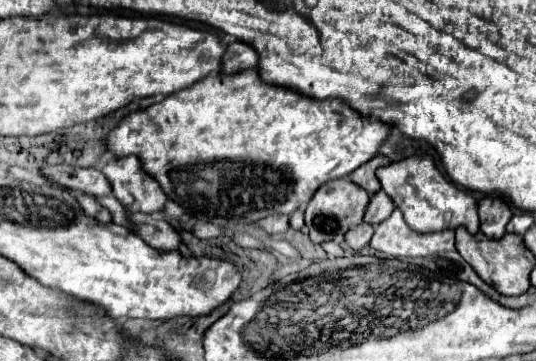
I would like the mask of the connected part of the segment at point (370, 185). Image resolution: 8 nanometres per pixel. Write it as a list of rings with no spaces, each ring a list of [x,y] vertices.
[[[378,154],[378,156],[374,156],[370,162],[366,162],[366,164],[362,164],[360,168],[356,168],[352,174],[350,174],[350,180],[354,182],[354,184],[358,184],[360,188],[364,188],[370,196],[372,194],[376,194],[378,190],[380,190],[380,180],[376,178],[376,168],[378,166],[384,166],[384,164],[388,164],[390,160],[386,158],[386,156],[382,156],[382,154]]]

